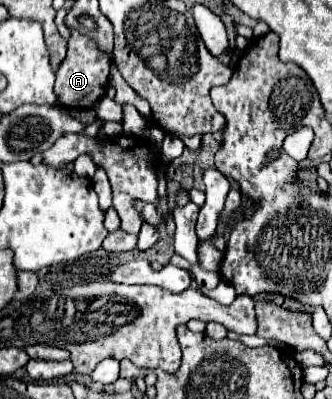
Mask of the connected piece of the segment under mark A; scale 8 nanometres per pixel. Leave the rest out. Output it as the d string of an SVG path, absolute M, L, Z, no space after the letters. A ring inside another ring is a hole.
M70 29L68 39L68 55L62 61L62 65L56 71L56 87L54 93L58 97L58 103L68 109L92 109L98 99L104 97L108 87L108 75L110 75L110 57L98 49L96 41L82 35L78 29Z

